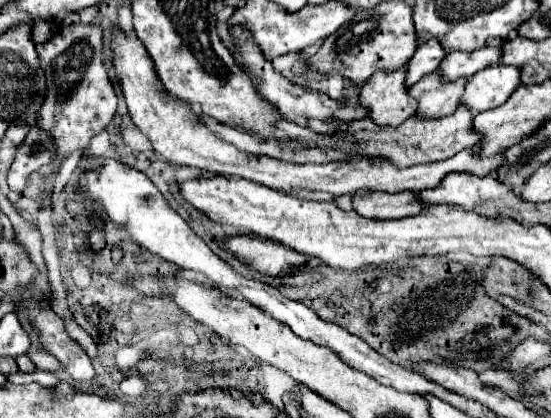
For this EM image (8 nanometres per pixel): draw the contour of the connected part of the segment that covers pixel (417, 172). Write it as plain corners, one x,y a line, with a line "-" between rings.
124,33
114,35
112,43
114,51
114,67
118,71
128,113
134,121
134,125
144,133
144,137
152,143
152,149
168,163
172,165
190,165
200,171
208,171
214,175
232,175
242,177
248,181
262,183
266,187
274,187
280,191
292,191
292,189
308,189
308,191
326,191
332,197
340,195
354,195
358,189
368,191
386,191
386,193
398,193
398,191
422,191
422,189
434,189
440,185
440,181
452,173
452,171
466,171
474,173
478,177
486,177
490,173
496,173
504,163
506,155
498,153
492,157
480,157
480,145
472,145
456,153
454,157
448,157
444,161
436,163
424,163
424,165
412,165
412,167
398,167
394,163
388,163
388,159
382,157
362,157
352,161
336,161
326,165
296,165
288,161
278,161
266,155
254,155
246,151
238,151
232,143
222,141
216,137
200,117
196,117
190,107
184,101
174,99
168,95
164,85
160,83
152,59
148,57
144,45
138,41
138,37
128,37

